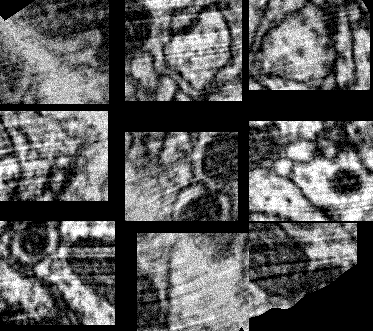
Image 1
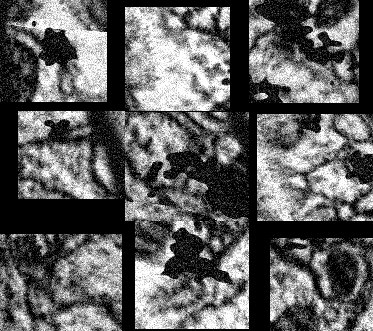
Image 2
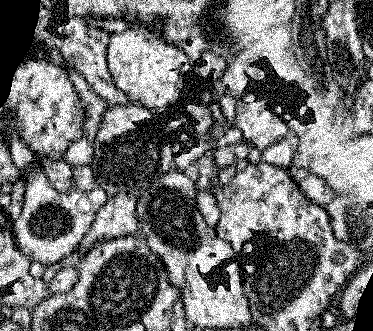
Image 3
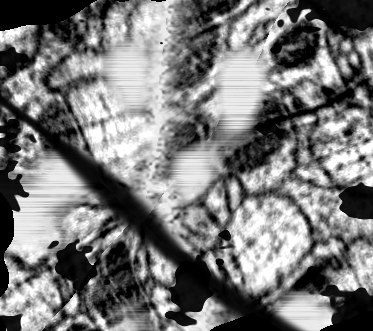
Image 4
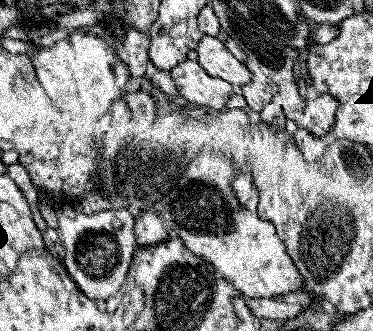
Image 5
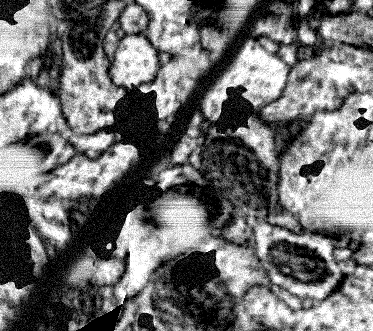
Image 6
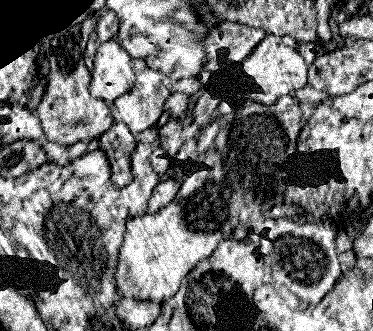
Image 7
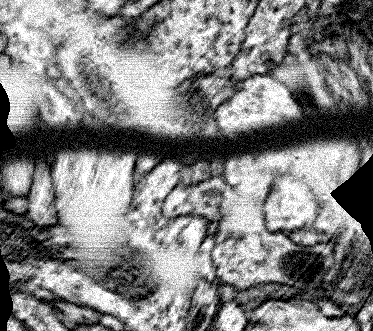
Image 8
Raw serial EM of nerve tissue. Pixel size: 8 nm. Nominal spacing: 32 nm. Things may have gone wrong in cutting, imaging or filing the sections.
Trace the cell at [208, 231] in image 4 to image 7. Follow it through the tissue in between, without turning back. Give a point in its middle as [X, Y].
[206, 103]

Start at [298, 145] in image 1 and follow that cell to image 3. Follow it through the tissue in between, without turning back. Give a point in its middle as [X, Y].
[84, 181]

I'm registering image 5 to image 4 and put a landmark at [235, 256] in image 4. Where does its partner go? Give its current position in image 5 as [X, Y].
[111, 71]

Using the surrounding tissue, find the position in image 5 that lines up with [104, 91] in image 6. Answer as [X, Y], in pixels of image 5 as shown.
[262, 91]

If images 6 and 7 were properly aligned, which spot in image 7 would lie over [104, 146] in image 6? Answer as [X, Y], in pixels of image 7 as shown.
[75, 155]

